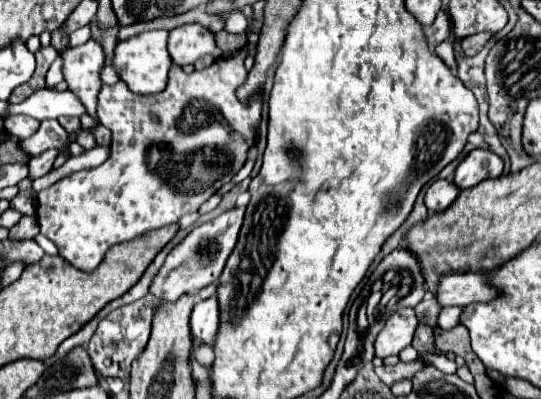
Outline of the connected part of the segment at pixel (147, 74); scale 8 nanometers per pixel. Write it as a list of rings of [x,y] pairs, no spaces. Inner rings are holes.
[[[145,31],[141,35],[135,35],[131,39],[119,41],[115,51],[113,51],[113,59],[111,65],[115,67],[119,79],[137,95],[155,95],[161,93],[167,85],[167,73],[171,63],[169,51],[167,51],[167,31]]]

